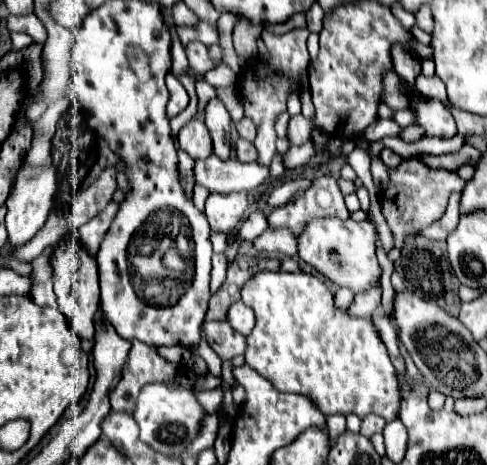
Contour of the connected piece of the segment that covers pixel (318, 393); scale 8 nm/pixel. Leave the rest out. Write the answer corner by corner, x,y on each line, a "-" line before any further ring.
257,272
241,290
241,296
243,296
243,302
247,306
253,308
255,312
256,324
253,331
247,336
247,348
245,350
245,362
255,368
261,376
265,376
277,390
281,392
293,392
293,394
305,394
309,400
315,402
315,406
323,412
323,414
357,414
359,418
365,418
367,414
377,414
385,420
395,420
397,414
399,414
399,384
397,384
397,372
389,360
389,354
387,354
387,348
385,344
381,342
377,330
373,328
371,320
369,318
353,318
349,316
345,310
339,310
335,308
333,304
333,294
327,290
327,286
315,278
315,276
309,276
309,274
303,274
303,272
295,272
295,274
287,274
287,272

